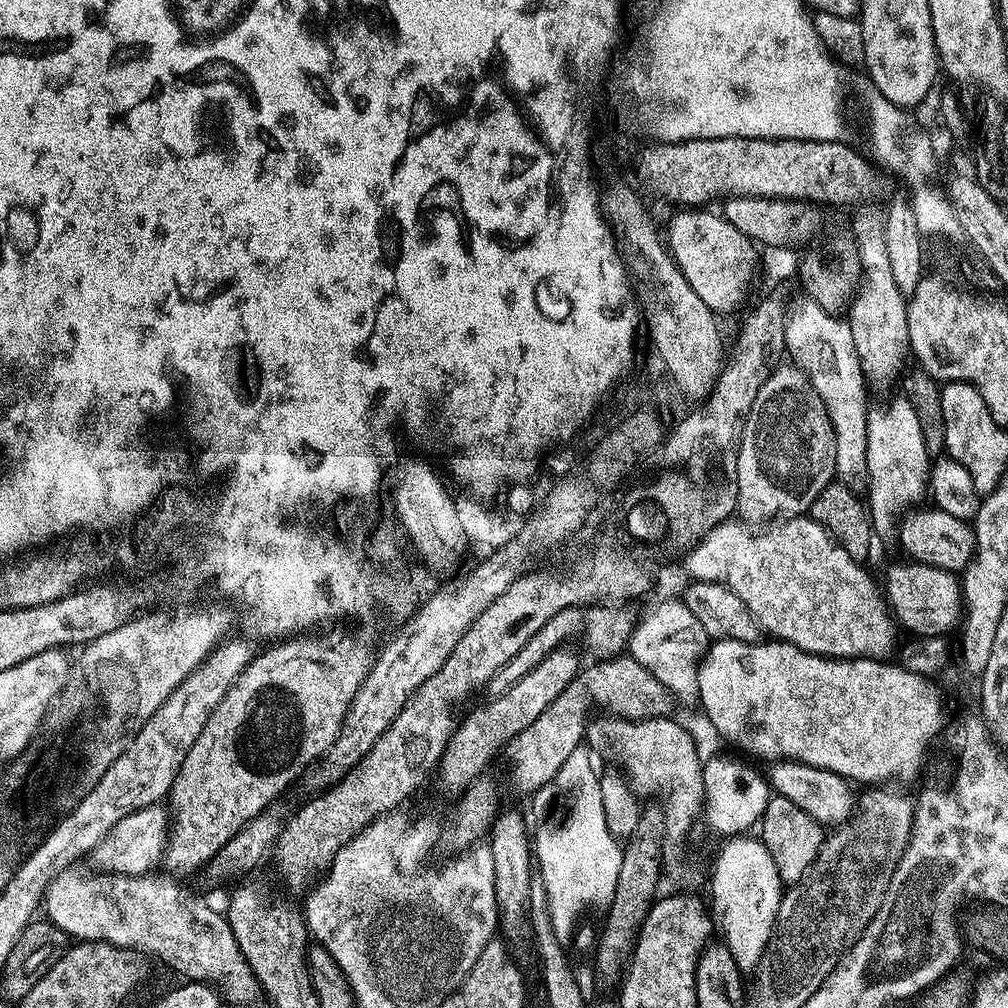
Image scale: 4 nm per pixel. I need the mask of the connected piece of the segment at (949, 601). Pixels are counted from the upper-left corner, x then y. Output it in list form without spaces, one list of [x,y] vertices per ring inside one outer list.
[[[904,563],[908,564],[890,565],[882,585],[882,596],[895,623],[916,638],[947,637],[948,631],[955,629],[962,618],[962,584],[957,573],[929,564]]]

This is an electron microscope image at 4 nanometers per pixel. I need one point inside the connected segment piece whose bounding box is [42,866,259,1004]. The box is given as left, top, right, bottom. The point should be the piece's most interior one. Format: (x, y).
(153, 915)

